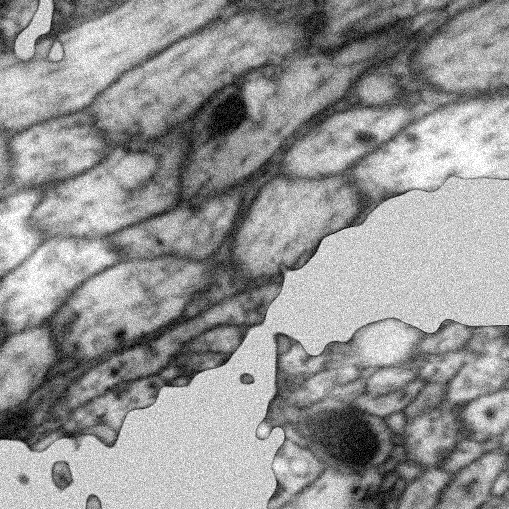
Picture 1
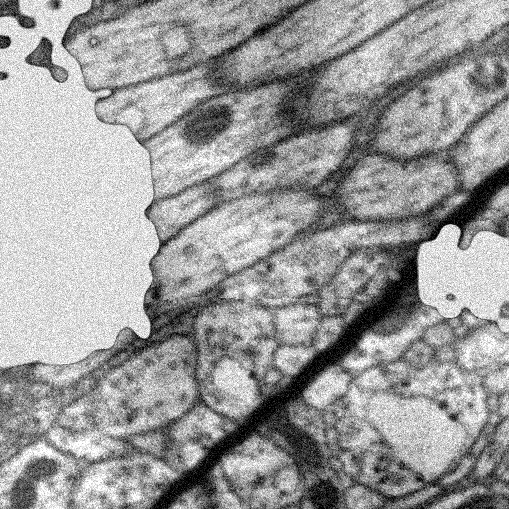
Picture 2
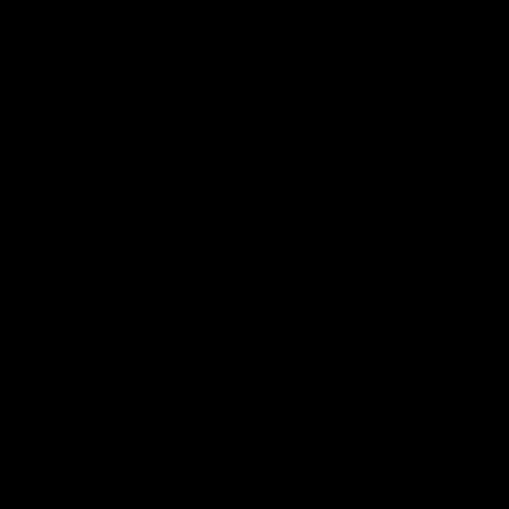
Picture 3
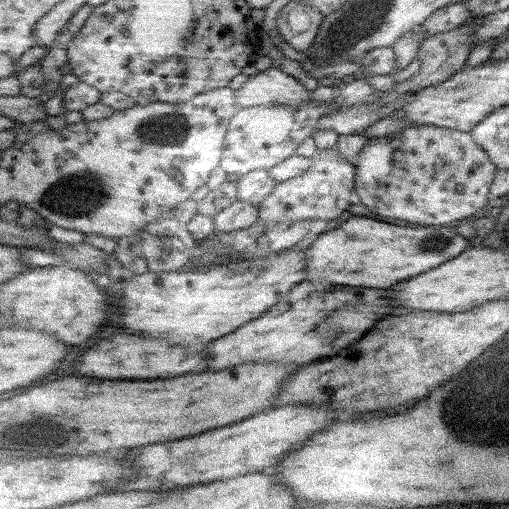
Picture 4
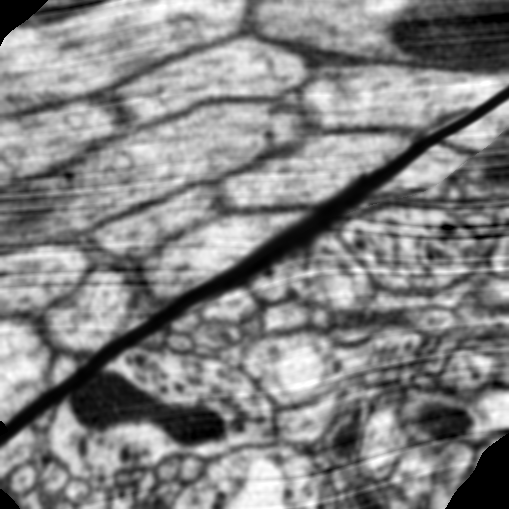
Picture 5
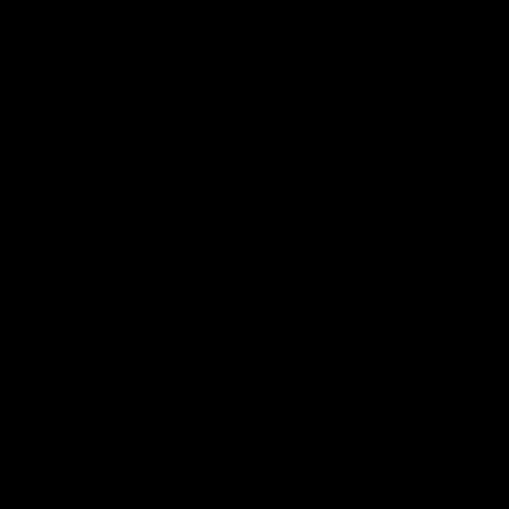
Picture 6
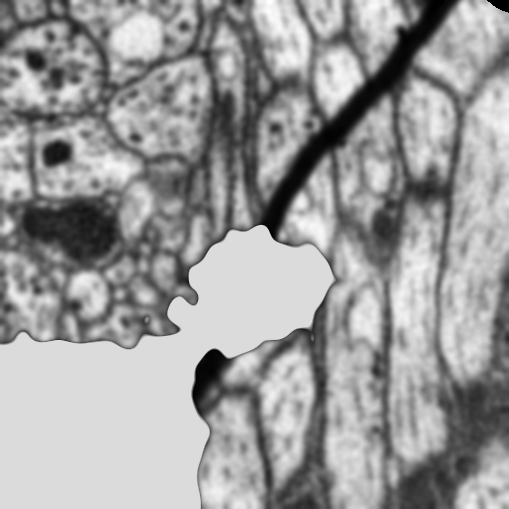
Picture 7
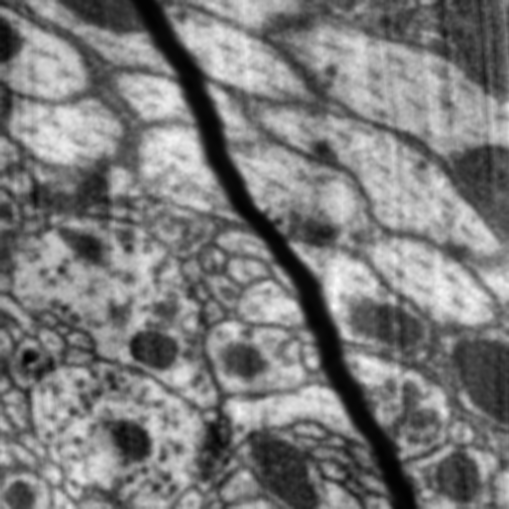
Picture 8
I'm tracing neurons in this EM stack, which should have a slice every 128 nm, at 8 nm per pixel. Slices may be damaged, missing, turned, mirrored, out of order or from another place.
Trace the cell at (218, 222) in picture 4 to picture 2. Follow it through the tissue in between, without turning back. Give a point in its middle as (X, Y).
(296, 326)

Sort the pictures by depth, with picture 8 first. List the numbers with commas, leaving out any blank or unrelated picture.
8, 4, 5, 2, 7, 1

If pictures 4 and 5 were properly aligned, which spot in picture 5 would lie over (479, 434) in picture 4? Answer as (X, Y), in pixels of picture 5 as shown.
(409, 10)

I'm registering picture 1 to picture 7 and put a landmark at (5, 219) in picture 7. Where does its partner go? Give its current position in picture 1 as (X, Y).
(361, 490)

